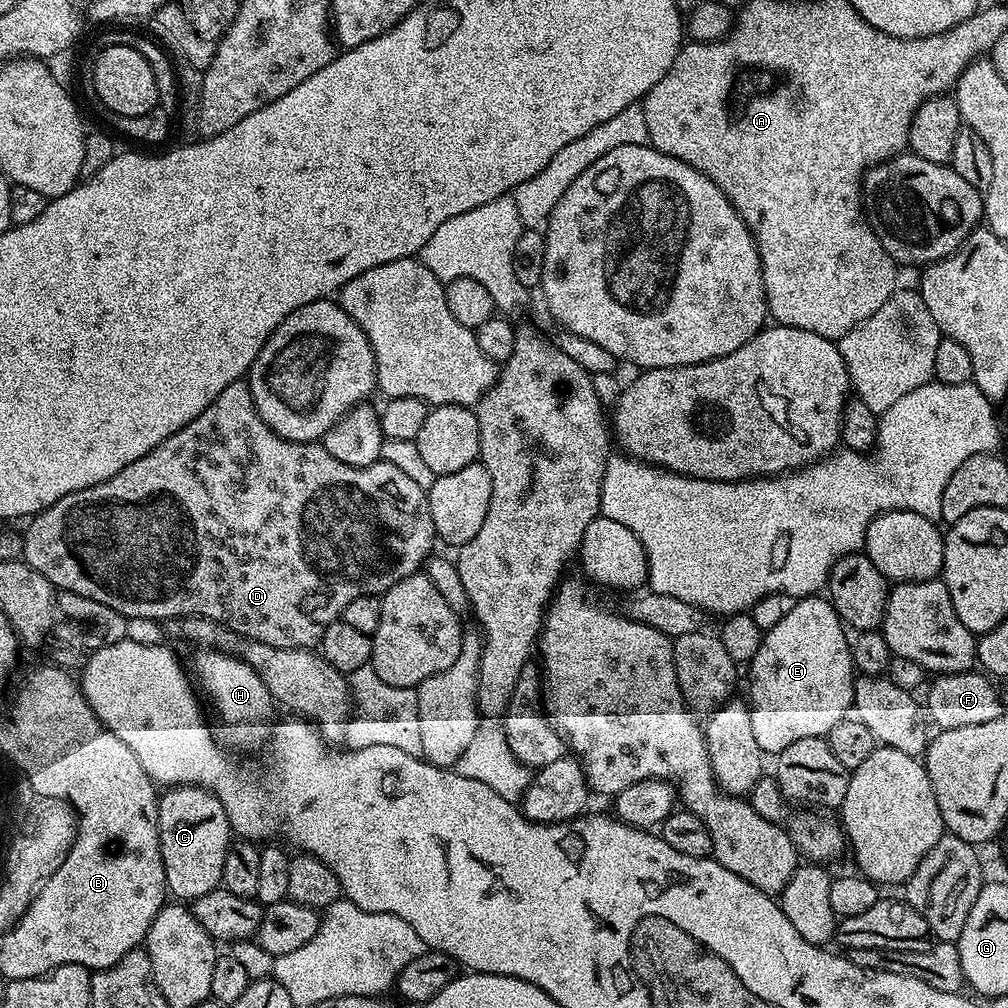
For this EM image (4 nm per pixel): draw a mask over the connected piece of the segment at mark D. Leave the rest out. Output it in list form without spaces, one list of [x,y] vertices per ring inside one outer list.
[[[247,379],[230,382],[230,386],[226,386],[226,390],[218,394],[218,398],[210,401],[206,410],[202,410],[202,414],[194,418],[194,422],[182,426],[182,430],[170,434],[170,438],[158,442],[154,450],[138,458],[138,462],[130,462],[126,470],[118,470],[114,478],[106,478],[106,482],[98,482],[89,488],[66,494],[66,498],[58,498],[54,506],[37,512],[27,524],[28,529],[23,529],[22,532],[22,558],[60,592],[73,592],[82,594],[82,598],[94,598],[94,602],[102,602],[102,606],[110,606],[110,610],[118,610],[118,614],[133,621],[175,621],[177,618],[201,616],[224,624],[230,630],[266,646],[309,650],[319,645],[326,625],[341,619],[346,606],[350,606],[354,598],[380,596],[400,579],[419,573],[425,567],[425,561],[433,555],[432,543],[437,543],[438,540],[434,522],[430,518],[425,488],[418,486],[409,475],[384,459],[359,468],[338,461],[333,454],[327,453],[320,442],[303,444],[282,438],[277,432],[270,430],[270,426],[266,426],[266,422],[258,414]]]

